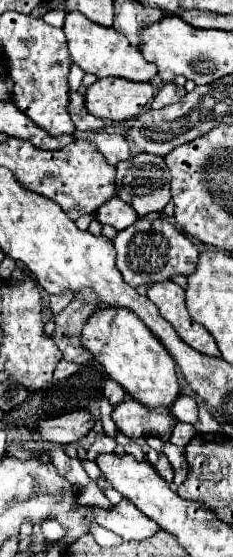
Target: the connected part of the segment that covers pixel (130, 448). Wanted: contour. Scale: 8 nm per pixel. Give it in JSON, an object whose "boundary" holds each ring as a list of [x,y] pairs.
{"boundary":[[[117,432],[117,444],[121,444],[121,446],[125,448],[125,452],[131,454],[131,456],[135,456],[137,460],[147,460],[147,458],[145,458],[145,452],[141,450],[141,446],[139,446],[137,442],[129,440],[127,436],[123,436],[121,432]]]}

